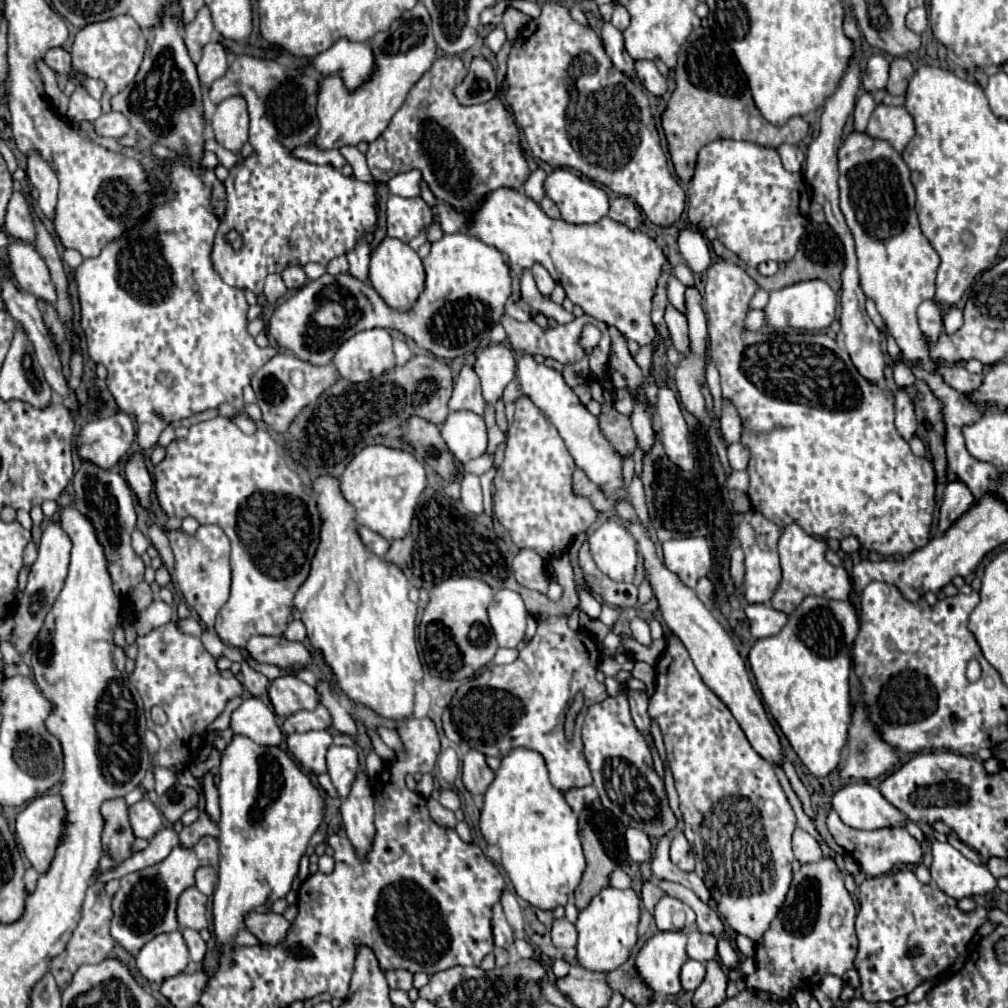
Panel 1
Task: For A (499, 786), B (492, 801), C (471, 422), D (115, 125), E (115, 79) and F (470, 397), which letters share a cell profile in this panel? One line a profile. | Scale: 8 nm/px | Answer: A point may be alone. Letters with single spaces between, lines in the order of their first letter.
A B
C
D
E
F

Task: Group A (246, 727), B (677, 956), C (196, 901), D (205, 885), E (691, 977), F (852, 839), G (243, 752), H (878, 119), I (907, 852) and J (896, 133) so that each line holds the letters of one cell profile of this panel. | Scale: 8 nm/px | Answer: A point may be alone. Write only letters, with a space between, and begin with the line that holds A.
A
B
C
D
E
F I
G
H J

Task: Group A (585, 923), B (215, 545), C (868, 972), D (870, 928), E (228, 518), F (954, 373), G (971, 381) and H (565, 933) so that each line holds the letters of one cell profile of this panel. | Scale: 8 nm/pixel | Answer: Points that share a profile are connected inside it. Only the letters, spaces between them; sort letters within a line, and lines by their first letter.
A
B
C D
E
F G
H

